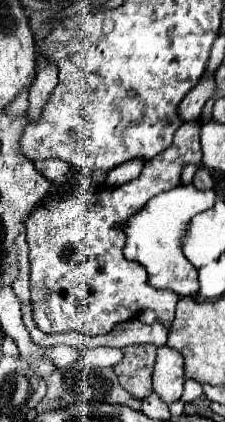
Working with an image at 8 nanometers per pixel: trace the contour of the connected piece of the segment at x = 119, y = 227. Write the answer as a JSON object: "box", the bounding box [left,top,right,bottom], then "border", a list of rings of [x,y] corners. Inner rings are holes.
{"box":[26,122,202,334],"border":[[[184,122],[176,134],[174,142],[166,152],[154,156],[144,164],[144,170],[138,178],[130,180],[128,184],[108,188],[104,184],[92,186],[82,184],[78,186],[70,198],[54,200],[46,198],[44,206],[32,212],[26,222],[28,228],[28,248],[30,248],[30,294],[34,304],[34,322],[44,334],[64,334],[64,332],[82,332],[82,334],[106,334],[118,322],[126,322],[138,316],[142,310],[153,310],[157,321],[170,324],[174,320],[174,310],[180,296],[174,296],[171,290],[155,289],[146,284],[146,268],[142,268],[134,260],[126,260],[122,256],[122,248],[126,246],[126,224],[128,220],[146,206],[146,202],[162,192],[168,192],[180,184],[180,174],[186,164],[200,166],[202,152],[200,152],[200,124],[198,122]]]}

